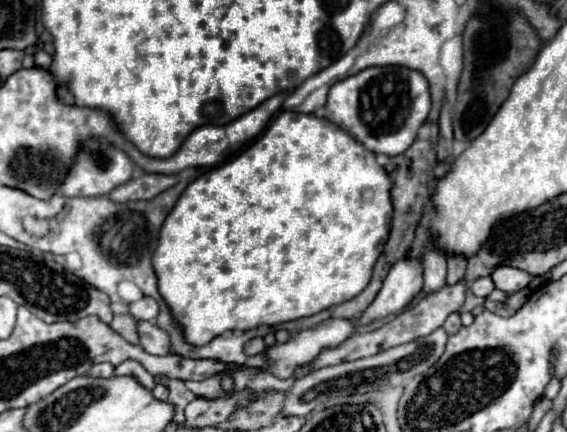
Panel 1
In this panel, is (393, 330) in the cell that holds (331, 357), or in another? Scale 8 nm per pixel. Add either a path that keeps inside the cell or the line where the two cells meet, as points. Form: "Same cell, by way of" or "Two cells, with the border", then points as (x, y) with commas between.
Same cell, by way of (362, 340)

